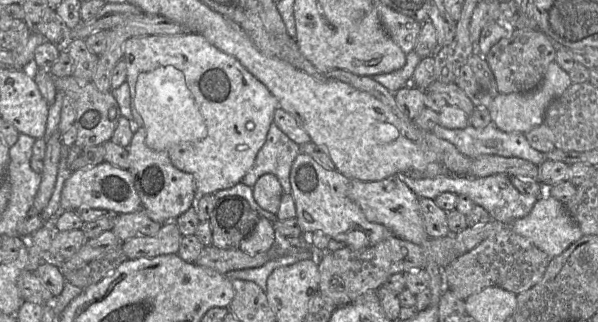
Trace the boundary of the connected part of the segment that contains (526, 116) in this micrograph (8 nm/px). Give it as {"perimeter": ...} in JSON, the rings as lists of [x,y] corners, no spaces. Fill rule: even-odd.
{"perimeter":[[[555,61],[551,62],[541,84],[535,90],[527,93],[499,93],[493,99],[488,107],[492,124],[505,132],[521,132],[525,134],[544,123],[545,114],[549,105],[554,99],[560,97],[571,84],[572,81],[569,77],[569,73]]]}

